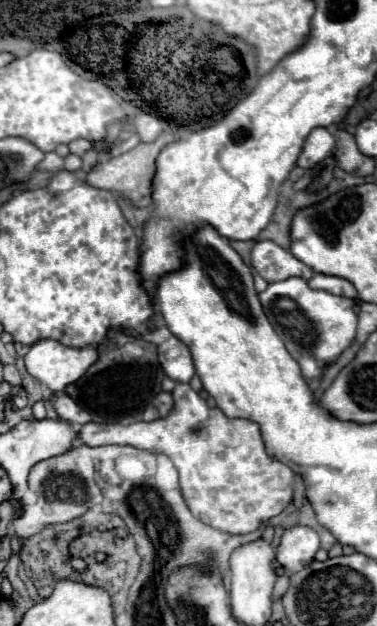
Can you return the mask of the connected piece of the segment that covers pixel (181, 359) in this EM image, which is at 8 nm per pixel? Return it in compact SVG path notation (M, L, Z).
M170 336L166 342L158 346L158 360L164 372L176 382L190 382L190 378L196 372L188 346L180 342L176 336Z

